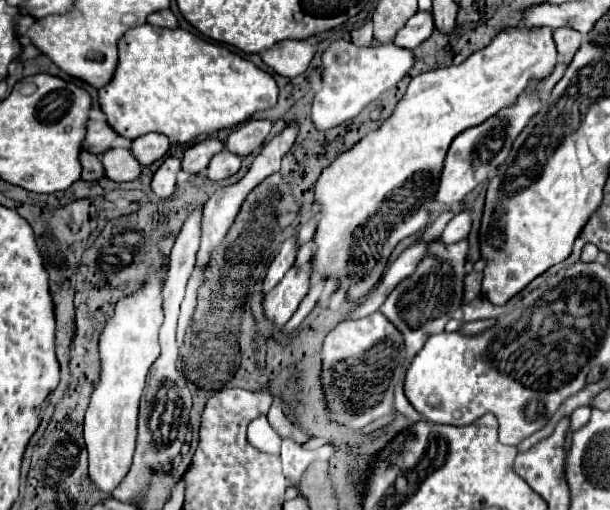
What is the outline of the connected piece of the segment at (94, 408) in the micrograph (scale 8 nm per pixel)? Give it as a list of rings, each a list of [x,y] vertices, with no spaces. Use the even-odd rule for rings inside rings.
[[[152,274],[146,278],[142,290],[118,300],[112,318],[100,334],[102,374],[86,410],[84,440],[90,454],[88,476],[92,484],[106,494],[110,494],[124,480],[132,466],[138,404],[148,368],[160,354],[158,328],[162,326],[164,318],[160,288],[164,278],[166,274]]]

